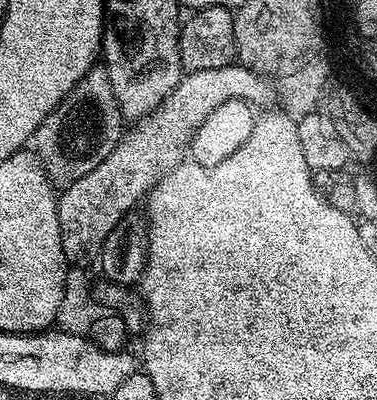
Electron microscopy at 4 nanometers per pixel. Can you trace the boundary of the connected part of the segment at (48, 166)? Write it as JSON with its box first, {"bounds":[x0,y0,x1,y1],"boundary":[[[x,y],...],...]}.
{"bounds":[31,66,123,186],"boundary":[[[94,66],[90,68],[89,73],[57,103],[57,108],[51,110],[51,114],[47,114],[47,116],[43,118],[37,128],[37,133],[33,136],[31,144],[35,149],[38,162],[41,163],[43,170],[49,176],[49,181],[53,183],[54,186],[64,186],[71,182],[79,182],[79,178],[83,178],[83,174],[91,174],[91,170],[95,170],[95,166],[99,166],[99,162],[103,162],[103,158],[107,158],[107,154],[111,154],[111,150],[115,150],[115,146],[120,142],[123,135],[123,127],[121,128],[121,124],[123,125],[121,108],[117,105],[117,99],[111,90],[109,75],[100,67]]]}

